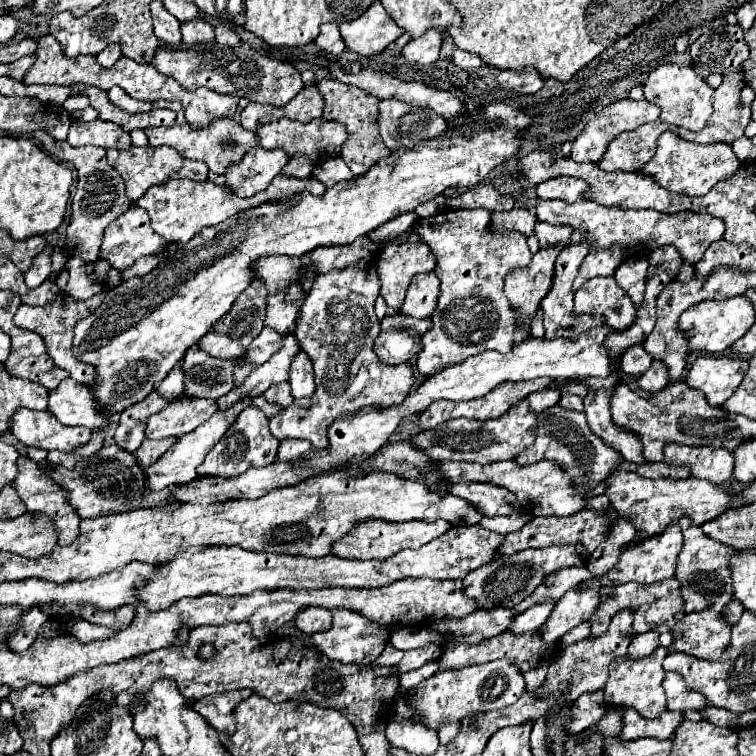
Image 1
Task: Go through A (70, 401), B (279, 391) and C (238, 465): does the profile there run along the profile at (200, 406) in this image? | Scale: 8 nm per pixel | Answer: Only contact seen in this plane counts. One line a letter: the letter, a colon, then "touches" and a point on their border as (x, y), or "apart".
A: apart
B: apart
C: apart

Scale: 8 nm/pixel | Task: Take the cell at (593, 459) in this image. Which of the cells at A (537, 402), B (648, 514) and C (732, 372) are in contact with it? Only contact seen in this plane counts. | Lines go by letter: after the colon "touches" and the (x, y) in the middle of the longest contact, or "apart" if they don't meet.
A: touches (546, 408)
B: touches (611, 473)
C: apart

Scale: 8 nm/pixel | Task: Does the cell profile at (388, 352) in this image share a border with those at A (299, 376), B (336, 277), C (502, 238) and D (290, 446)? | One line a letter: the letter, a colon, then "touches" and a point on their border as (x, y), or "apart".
A: apart
B: touches (379, 359)
C: touches (420, 345)
D: apart

